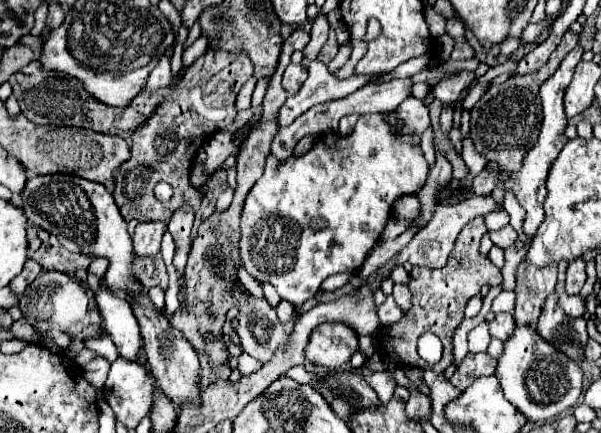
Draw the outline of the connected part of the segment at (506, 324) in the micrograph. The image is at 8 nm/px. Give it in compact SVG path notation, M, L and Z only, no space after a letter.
M496 314L496 318L490 322L490 336L498 338L498 340L508 340L514 332L516 324L512 314Z

